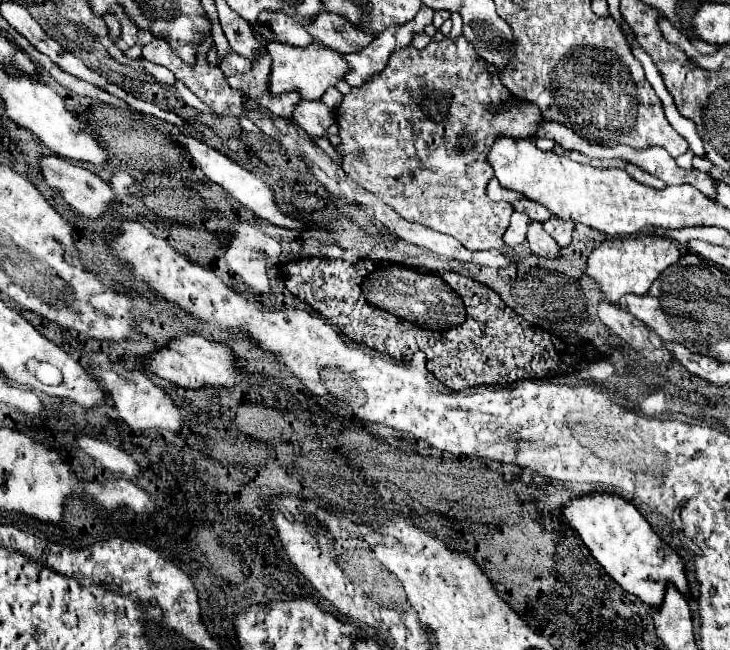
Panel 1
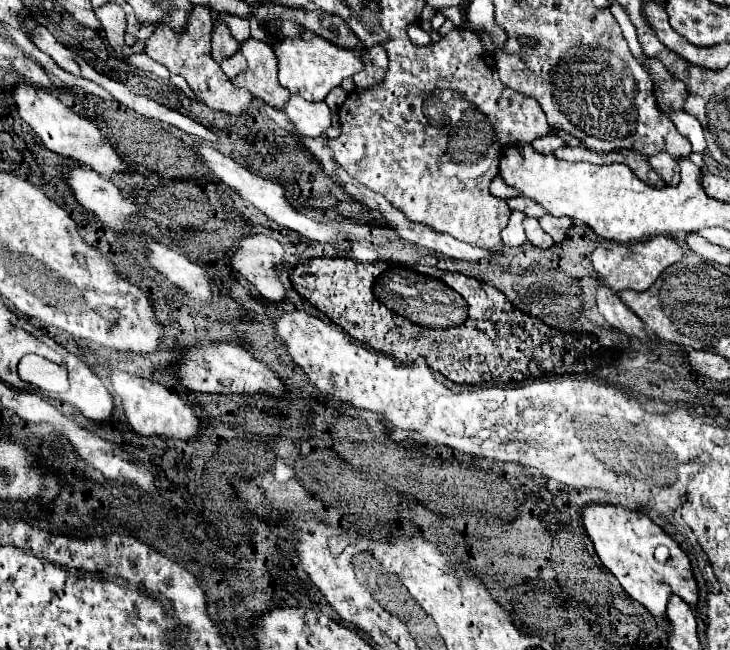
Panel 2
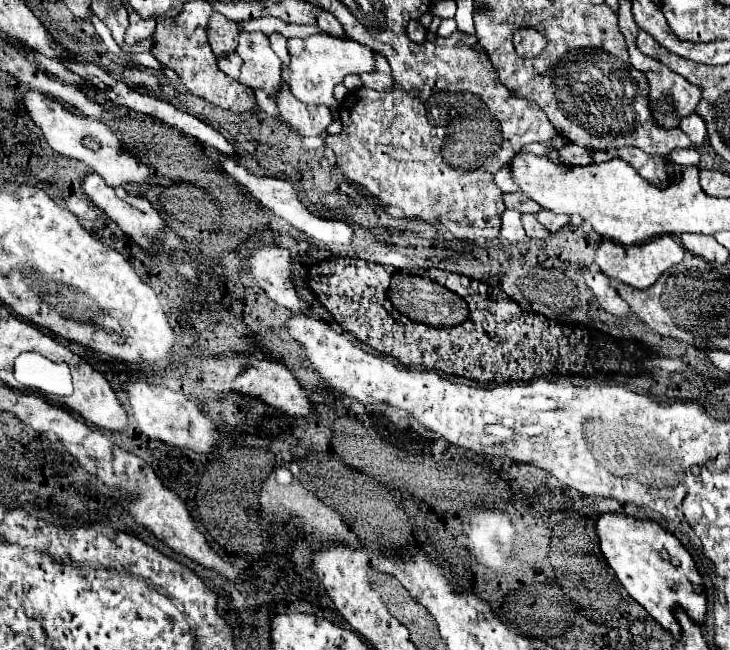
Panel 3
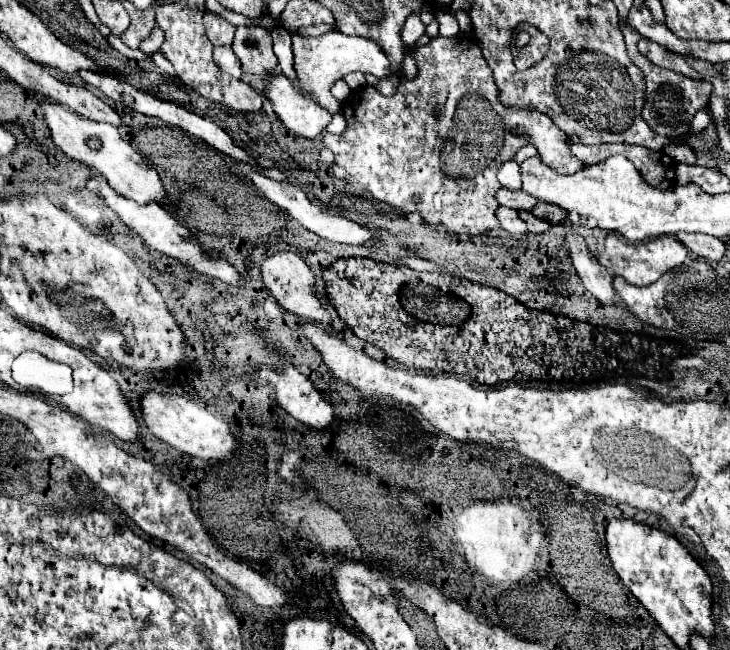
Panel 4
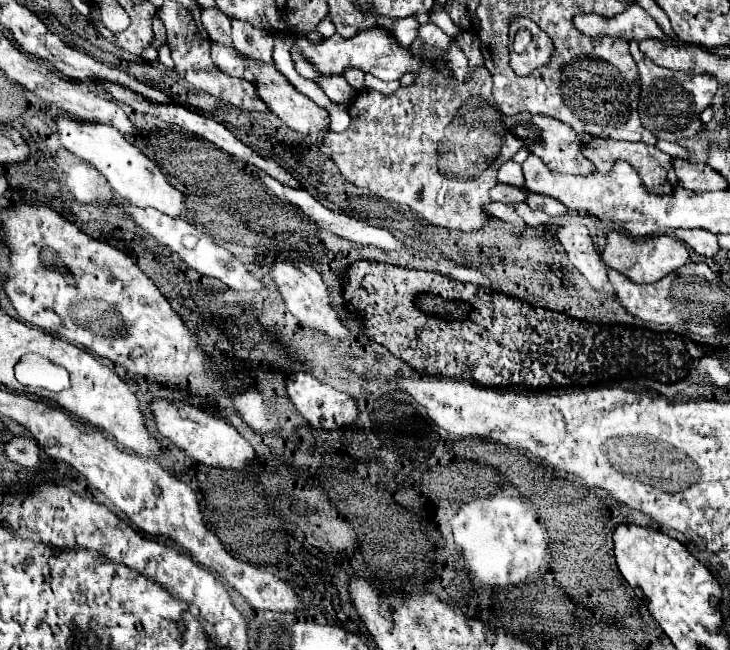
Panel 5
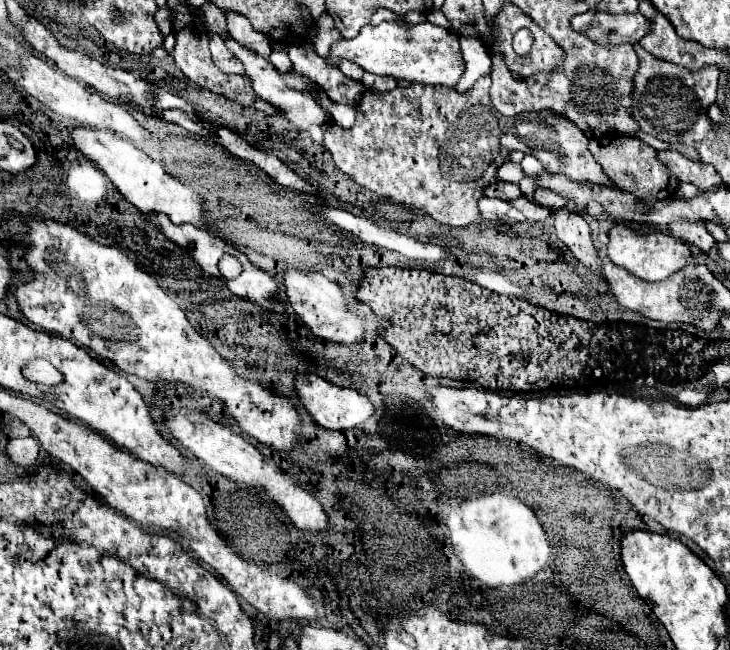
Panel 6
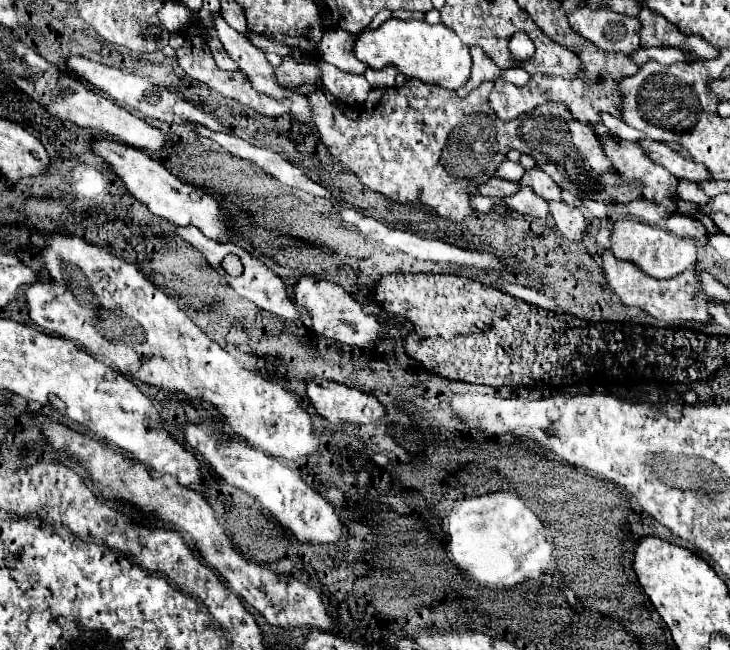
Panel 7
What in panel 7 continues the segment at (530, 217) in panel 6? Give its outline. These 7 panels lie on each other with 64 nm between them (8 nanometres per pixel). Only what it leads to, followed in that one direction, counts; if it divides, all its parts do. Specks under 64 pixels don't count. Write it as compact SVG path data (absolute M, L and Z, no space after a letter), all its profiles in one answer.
M520 188L514 196L504 198L508 208L520 214L528 214L534 218L546 218L548 216L548 202L544 202L540 196L532 192L532 188Z

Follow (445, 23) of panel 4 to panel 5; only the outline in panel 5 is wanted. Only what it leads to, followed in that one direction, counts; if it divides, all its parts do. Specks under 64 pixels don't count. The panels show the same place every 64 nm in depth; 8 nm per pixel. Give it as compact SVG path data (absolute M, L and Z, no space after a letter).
M434 6L432 8L432 12L430 12L430 20L436 24L436 26L440 26L440 30L442 32L446 32L448 36L452 36L452 38L456 38L458 34L460 34L460 28L456 28L454 24L452 24L452 18L444 12L444 6Z

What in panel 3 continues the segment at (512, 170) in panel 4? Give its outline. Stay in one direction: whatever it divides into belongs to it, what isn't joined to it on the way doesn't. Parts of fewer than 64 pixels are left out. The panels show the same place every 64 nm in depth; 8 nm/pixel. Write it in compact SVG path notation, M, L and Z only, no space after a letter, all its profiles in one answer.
M504 166L504 168L500 168L500 170L496 172L496 176L494 176L494 184L496 184L504 194L508 194L508 192L516 192L516 190L518 190L518 186L512 182L510 168L508 168L508 166Z

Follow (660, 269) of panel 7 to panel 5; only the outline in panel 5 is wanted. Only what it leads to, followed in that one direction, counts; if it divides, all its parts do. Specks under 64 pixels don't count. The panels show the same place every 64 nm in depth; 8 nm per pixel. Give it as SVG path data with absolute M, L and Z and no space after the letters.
M610 232L606 236L606 248L602 252L602 260L606 262L606 266L622 272L636 284L652 284L652 282L664 278L666 274L670 274L672 270L684 266L688 262L688 258L690 258L688 248L672 236L654 236L654 238L644 238L644 240L632 240L630 236L620 234L620 232Z

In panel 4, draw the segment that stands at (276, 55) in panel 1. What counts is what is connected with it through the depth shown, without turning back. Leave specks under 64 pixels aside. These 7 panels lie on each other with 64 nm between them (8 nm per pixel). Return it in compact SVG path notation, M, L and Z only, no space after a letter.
M330 30L318 38L302 38L298 34L292 34L292 52L294 52L294 72L300 82L300 88L296 90L302 96L320 104L322 108L326 108L330 114L340 112L340 104L336 104L336 98L330 92L330 86L336 80L358 70L364 74L374 74L376 78L386 78L388 74L396 74L386 54L374 40L360 36L346 36L340 34L338 30Z

